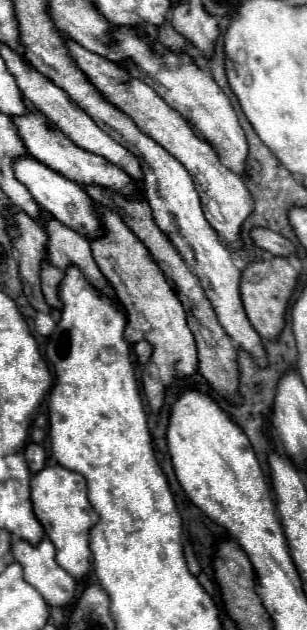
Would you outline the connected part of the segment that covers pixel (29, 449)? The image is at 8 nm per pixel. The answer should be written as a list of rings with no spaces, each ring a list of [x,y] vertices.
[[[30,442],[26,446],[26,462],[28,462],[28,468],[32,470],[32,474],[38,474],[44,468],[44,448],[40,444]]]

